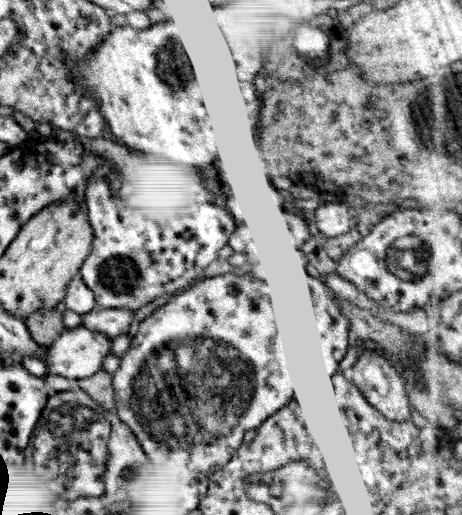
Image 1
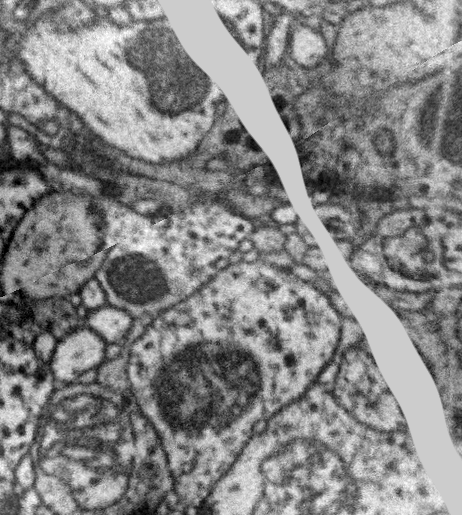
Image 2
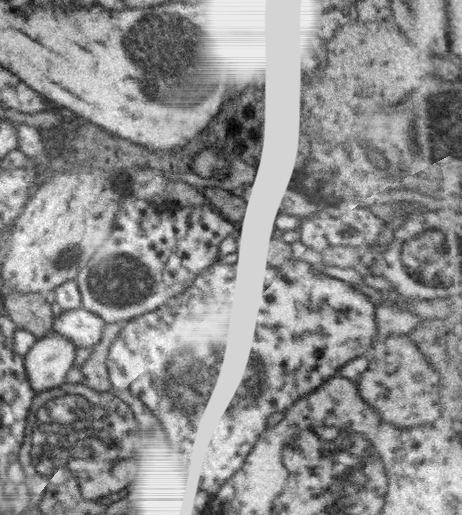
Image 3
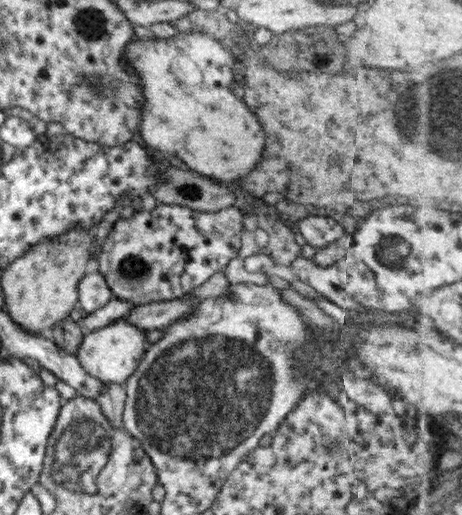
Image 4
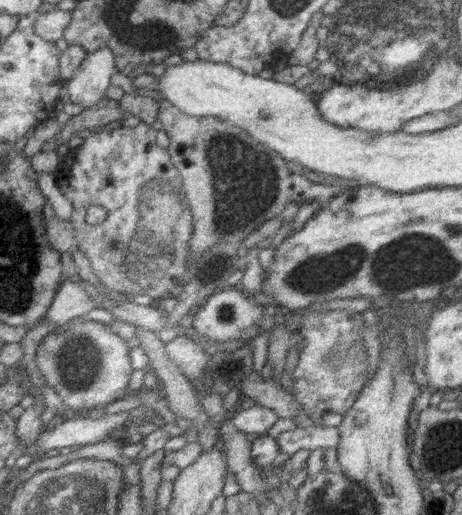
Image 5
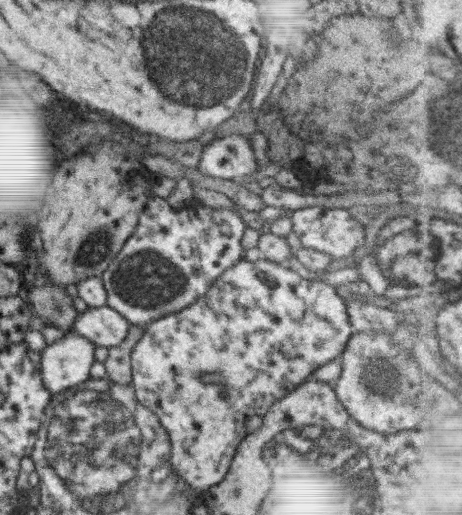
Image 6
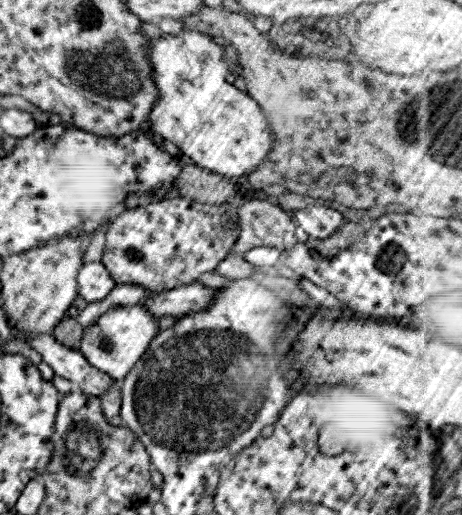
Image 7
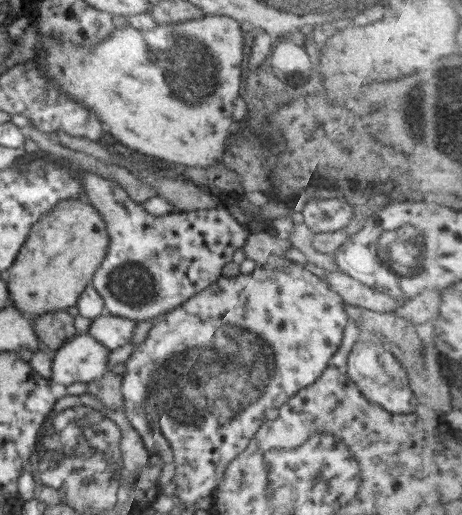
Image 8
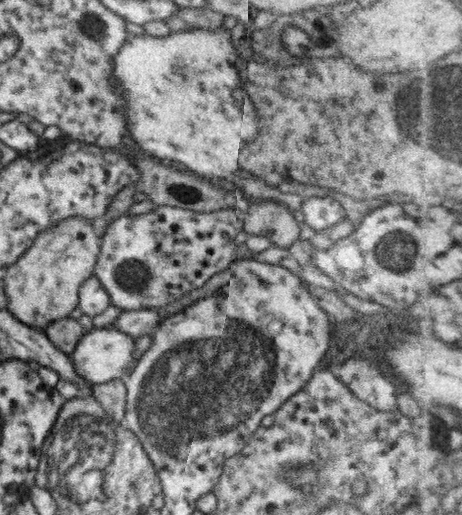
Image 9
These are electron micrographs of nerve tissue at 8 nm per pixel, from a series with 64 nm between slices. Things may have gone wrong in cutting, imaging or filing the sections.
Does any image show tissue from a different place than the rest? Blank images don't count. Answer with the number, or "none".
5

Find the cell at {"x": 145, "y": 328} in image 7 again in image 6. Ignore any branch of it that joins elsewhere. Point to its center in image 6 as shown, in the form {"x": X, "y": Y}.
{"x": 68, "y": 362}

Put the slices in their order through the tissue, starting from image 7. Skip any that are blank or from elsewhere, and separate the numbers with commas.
7, 4, 9, 1, 8, 2, 3, 6

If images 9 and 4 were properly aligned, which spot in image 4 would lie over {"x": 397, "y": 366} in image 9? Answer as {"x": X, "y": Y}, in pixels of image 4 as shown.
{"x": 396, "y": 369}

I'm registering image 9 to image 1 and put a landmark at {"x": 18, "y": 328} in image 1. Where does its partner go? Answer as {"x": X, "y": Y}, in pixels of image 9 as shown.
{"x": 35, "y": 332}

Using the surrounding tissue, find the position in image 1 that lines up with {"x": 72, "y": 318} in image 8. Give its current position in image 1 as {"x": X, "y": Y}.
{"x": 60, "y": 313}

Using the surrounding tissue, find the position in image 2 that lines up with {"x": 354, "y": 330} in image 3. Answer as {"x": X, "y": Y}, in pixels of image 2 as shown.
{"x": 325, "y": 336}

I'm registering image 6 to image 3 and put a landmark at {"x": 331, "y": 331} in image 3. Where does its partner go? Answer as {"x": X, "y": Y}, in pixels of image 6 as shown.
{"x": 309, "y": 334}

